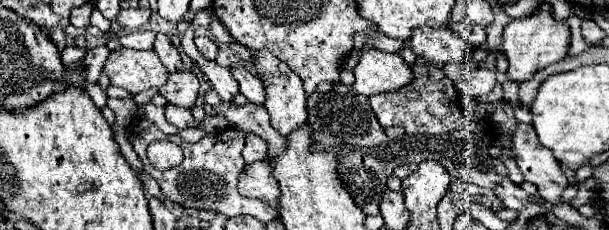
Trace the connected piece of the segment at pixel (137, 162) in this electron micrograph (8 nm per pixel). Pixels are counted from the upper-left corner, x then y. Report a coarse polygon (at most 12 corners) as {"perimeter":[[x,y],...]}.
{"perimeter":[[108,98],[114,112],[114,140],[126,162],[144,174],[142,160],[128,142],[128,124],[138,106],[132,98]]}

